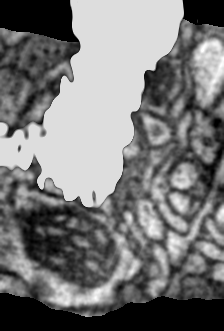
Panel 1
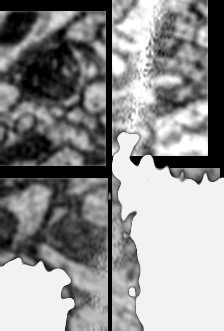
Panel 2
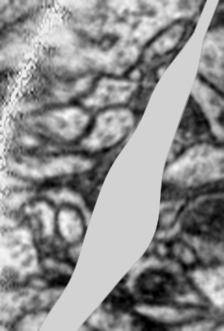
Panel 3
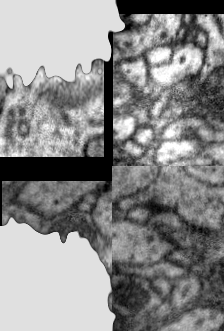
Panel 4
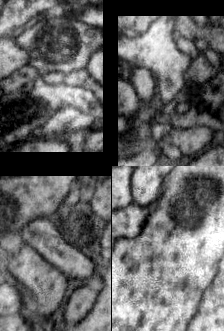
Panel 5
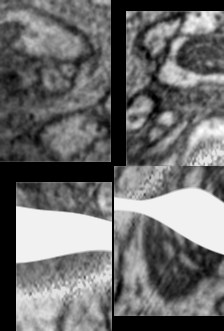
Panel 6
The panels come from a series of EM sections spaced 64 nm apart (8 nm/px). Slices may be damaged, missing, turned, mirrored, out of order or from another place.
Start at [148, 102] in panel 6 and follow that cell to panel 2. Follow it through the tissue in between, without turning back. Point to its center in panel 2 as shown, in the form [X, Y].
[99, 98]

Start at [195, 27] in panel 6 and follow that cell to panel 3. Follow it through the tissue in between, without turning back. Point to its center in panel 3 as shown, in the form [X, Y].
[14, 253]

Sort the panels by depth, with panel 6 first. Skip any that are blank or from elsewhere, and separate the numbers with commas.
6, 4, 1, 3, 5, 2

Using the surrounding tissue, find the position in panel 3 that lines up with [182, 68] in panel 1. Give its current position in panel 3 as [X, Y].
[220, 259]

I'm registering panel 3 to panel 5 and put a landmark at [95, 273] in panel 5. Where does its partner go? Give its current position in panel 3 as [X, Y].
[147, 61]

